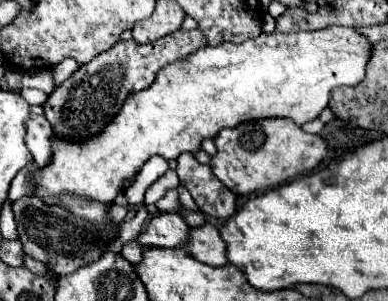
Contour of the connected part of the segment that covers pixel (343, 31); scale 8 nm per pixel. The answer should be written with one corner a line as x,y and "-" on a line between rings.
325,27
325,29
319,29
319,31
299,31
299,33
279,33
279,31
273,31
273,33
261,33
257,39
249,39
249,41
239,43
239,45
235,45
235,43
221,43
221,45
215,45
215,47
209,47
209,45
207,47
201,47
197,53
191,53
185,61
175,61
173,65
167,65
165,69
159,69
159,73
157,73
155,81
151,83
151,87
129,95
127,101
125,101
125,105
121,107
121,113
117,113
117,117
113,117
113,121
101,133
97,133
97,137
91,137
89,141
57,141
57,137
51,135
51,141
53,141
53,161
45,169
35,169
31,173
33,187
35,187
33,195
39,197
45,205
61,205
59,199
63,195
85,197
85,199
91,199
91,201
97,201
97,203
111,205
117,195
123,195
125,193
125,183
133,181
137,177
137,173
141,171
143,163
149,157
153,157
153,155
161,155
167,161
177,159
185,151
195,155
201,149
201,141
203,139
213,139
221,129
225,129
225,127
237,127
239,123
253,121
253,119
287,117
287,119
295,121
297,125
303,125
307,121
313,121
327,107
329,95
331,95
331,89
333,87
341,87
341,85
353,87
353,85
359,85
363,81
365,65
367,65
367,59
369,59
369,47
371,47
371,43
363,35
359,35
353,27

